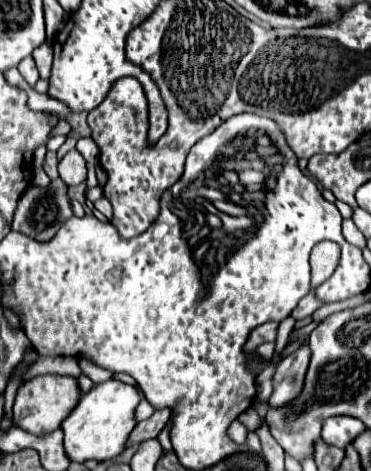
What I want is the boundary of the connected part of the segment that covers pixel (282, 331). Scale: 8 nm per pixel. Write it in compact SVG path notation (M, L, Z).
M289 316L279 324L279 327L277 329L274 354L281 353L283 351L287 344L289 334L294 329L295 323L295 319Z

